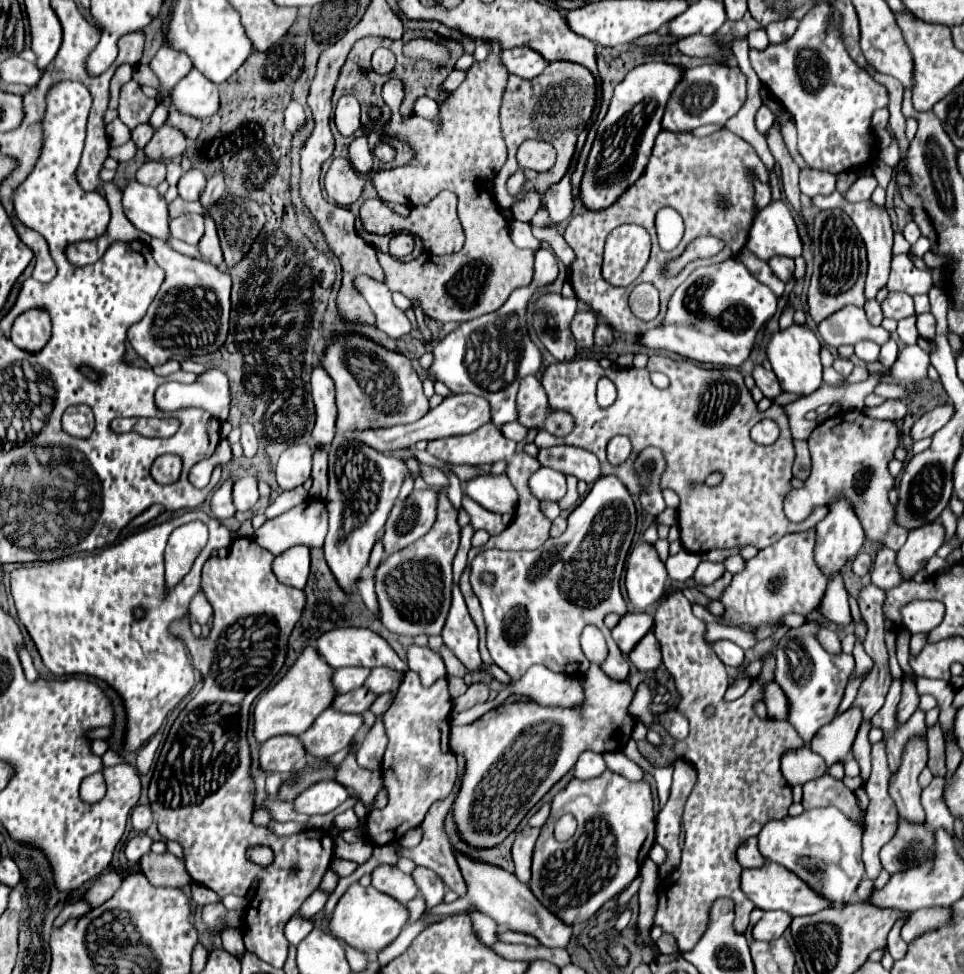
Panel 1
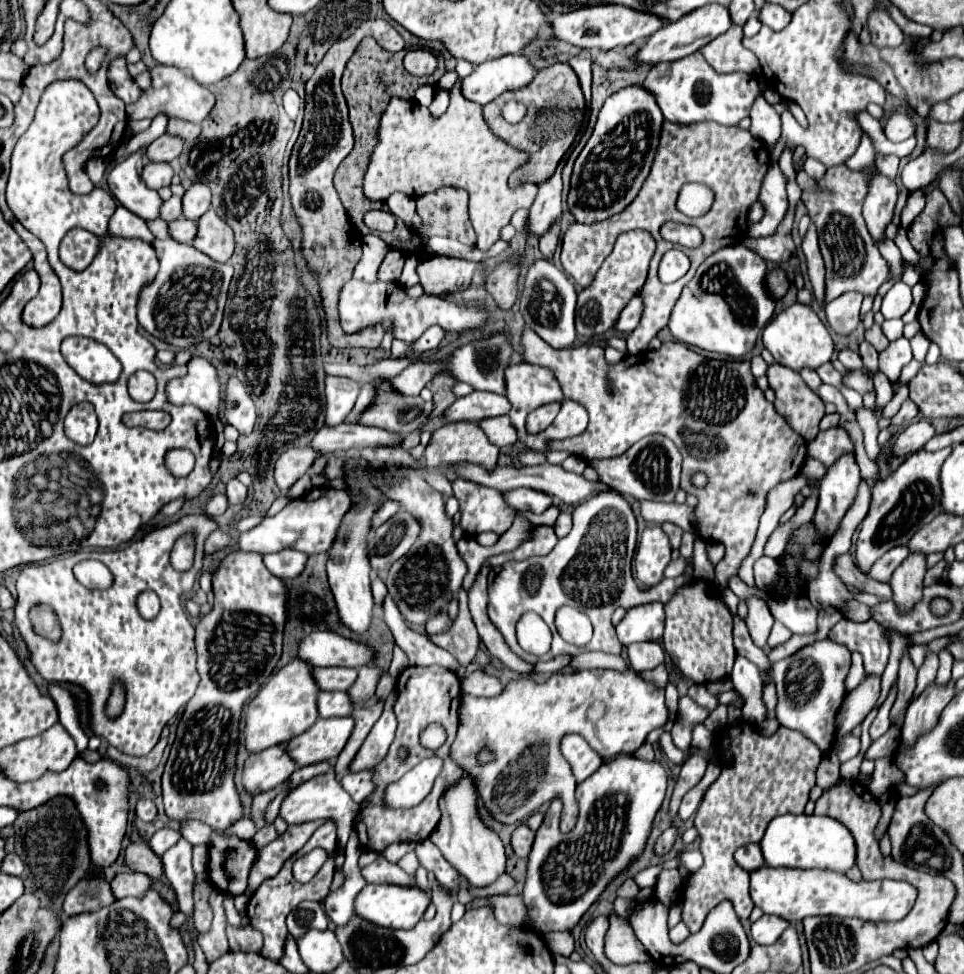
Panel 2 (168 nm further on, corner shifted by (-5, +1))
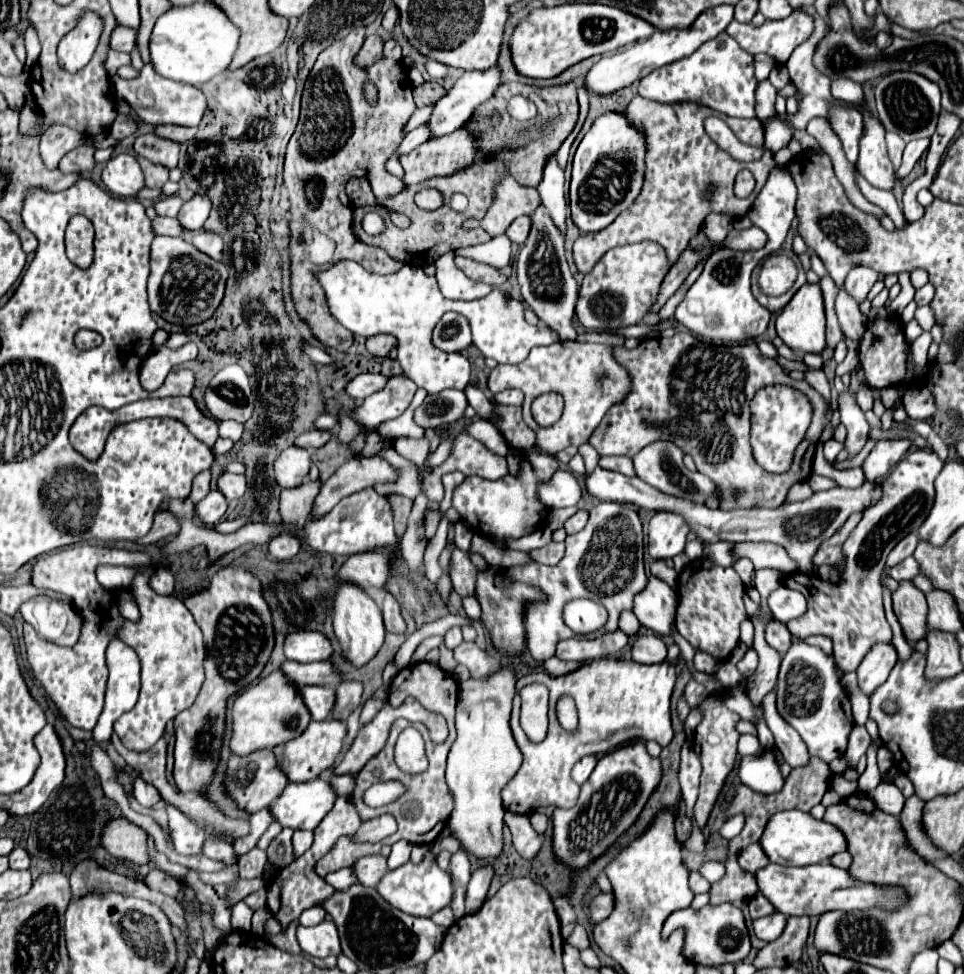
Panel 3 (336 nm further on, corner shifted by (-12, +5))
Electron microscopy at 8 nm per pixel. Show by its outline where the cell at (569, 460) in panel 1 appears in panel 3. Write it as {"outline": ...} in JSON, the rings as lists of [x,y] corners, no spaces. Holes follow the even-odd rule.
{"outline":[[[656,440],[656,442],[644,446],[644,448],[632,458],[632,462],[634,462],[634,472],[636,472],[636,476],[638,476],[640,480],[652,484],[654,488],[658,488],[658,490],[662,490],[662,492],[666,492],[666,494],[672,494],[672,496],[688,498],[688,500],[692,500],[692,502],[704,502],[710,494],[720,496],[720,490],[718,490],[718,486],[716,486],[712,480],[704,478],[704,476],[698,474],[698,472],[690,472],[690,470],[684,466],[682,456],[684,456],[682,450],[680,450],[674,442]]]}

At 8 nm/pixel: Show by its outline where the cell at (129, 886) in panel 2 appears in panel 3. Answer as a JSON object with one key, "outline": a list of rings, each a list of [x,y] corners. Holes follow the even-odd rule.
{"outline":[[[152,868],[146,876],[144,876],[144,882],[148,888],[152,890],[158,890],[162,894],[168,894],[168,896],[176,896],[180,892],[180,884],[178,880],[174,880],[170,874],[158,870],[158,868]]]}

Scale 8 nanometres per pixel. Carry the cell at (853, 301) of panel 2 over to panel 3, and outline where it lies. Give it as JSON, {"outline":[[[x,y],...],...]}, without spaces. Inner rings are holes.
{"outline":[[[856,266],[856,270],[852,270],[846,278],[846,292],[858,302],[862,304],[870,292],[870,288],[874,286],[874,282],[878,280],[878,274],[874,270],[868,270],[866,266]]]}

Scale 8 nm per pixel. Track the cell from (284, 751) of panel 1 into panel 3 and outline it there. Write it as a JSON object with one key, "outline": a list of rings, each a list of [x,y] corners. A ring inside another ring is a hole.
{"outline":[[[272,748],[256,750],[248,756],[232,756],[230,762],[228,762],[226,790],[238,802],[238,806],[244,808],[248,814],[254,814],[254,812],[266,808],[266,806],[270,806],[272,802],[276,802],[276,798],[282,794],[286,784],[288,784],[288,778],[278,768],[278,762],[276,762]]]}

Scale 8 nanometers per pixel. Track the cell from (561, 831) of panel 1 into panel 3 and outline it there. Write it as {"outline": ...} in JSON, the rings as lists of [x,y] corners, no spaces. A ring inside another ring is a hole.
{"outline":[[[600,658],[596,662],[588,662],[584,666],[580,666],[580,670],[574,670],[570,674],[564,676],[550,676],[546,672],[530,672],[532,676],[522,676],[516,682],[516,696],[512,702],[512,718],[510,718],[510,726],[512,726],[512,734],[514,740],[524,756],[524,762],[520,766],[520,770],[514,774],[514,778],[502,788],[502,802],[504,808],[508,812],[514,814],[530,814],[532,810],[540,808],[540,806],[558,806],[558,808],[574,808],[580,796],[580,786],[572,780],[570,772],[574,768],[574,764],[584,756],[584,754],[594,754],[594,752],[604,752],[608,754],[610,750],[630,742],[630,740],[656,741],[660,746],[668,746],[674,736],[674,730],[671,722],[671,696],[675,686],[677,673],[675,667],[668,662],[662,664],[638,664],[634,660],[616,660],[616,658]],[[532,682],[540,682],[550,690],[550,726],[548,726],[548,736],[540,742],[534,744],[530,742],[530,738],[524,734],[522,726],[520,726],[520,690]],[[562,696],[570,696],[576,702],[578,708],[578,732],[570,734],[566,730],[562,730],[558,716],[556,716],[556,702]]]}

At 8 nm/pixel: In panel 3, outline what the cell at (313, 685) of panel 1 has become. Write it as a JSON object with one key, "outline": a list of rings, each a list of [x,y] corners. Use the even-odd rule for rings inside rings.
{"outline":[[[282,670],[272,672],[258,684],[252,684],[244,688],[240,694],[236,694],[234,704],[230,708],[230,716],[232,716],[230,750],[238,756],[246,756],[262,748],[274,748],[278,744],[284,744],[296,738],[312,720],[300,696],[300,690],[286,678]]]}

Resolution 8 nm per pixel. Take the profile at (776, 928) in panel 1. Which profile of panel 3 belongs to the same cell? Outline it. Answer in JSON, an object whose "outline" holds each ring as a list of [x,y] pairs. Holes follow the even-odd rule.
{"outline":[[[774,912],[774,914],[754,920],[754,932],[764,942],[776,940],[784,932],[784,926],[786,926],[786,916],[780,912]]]}

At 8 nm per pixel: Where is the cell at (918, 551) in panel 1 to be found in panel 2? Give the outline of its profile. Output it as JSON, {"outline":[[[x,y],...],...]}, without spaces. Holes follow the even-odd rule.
{"outline":[[[911,554],[891,576],[889,586],[893,590],[893,602],[901,612],[913,610],[913,606],[921,600],[923,576],[925,576],[925,556]]]}

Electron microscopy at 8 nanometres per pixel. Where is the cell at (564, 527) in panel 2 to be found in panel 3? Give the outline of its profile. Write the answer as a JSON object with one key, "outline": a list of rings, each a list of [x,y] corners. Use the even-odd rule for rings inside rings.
{"outline":[[[578,510],[574,516],[570,516],[570,518],[564,522],[566,534],[576,534],[578,530],[582,530],[584,524],[586,524],[586,520],[588,520],[588,512],[586,512],[586,510]]]}

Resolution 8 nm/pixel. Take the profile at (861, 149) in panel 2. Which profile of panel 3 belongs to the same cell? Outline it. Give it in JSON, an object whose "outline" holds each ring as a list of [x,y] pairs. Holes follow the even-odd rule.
{"outline":[[[834,108],[828,114],[830,126],[834,128],[834,132],[838,134],[838,138],[842,140],[844,146],[844,154],[846,158],[854,164],[858,158],[858,142],[862,138],[864,132],[864,118],[860,112],[856,110],[846,110],[846,108]]]}

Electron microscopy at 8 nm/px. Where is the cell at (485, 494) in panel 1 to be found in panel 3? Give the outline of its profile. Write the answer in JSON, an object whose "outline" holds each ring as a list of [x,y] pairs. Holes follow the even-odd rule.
{"outline":[[[558,470],[548,482],[540,482],[538,486],[538,502],[546,506],[548,510],[574,506],[582,496],[582,488],[578,480],[572,476],[572,472]]]}

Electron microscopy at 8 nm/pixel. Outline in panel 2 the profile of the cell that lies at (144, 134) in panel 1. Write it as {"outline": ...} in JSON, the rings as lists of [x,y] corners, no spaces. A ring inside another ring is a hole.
{"outline":[[[137,150],[123,162],[119,162],[107,176],[107,184],[115,200],[131,210],[133,214],[141,216],[143,220],[153,220],[159,216],[161,208],[161,198],[155,190],[147,188],[145,182],[141,180],[141,168],[143,168],[143,152]]]}

